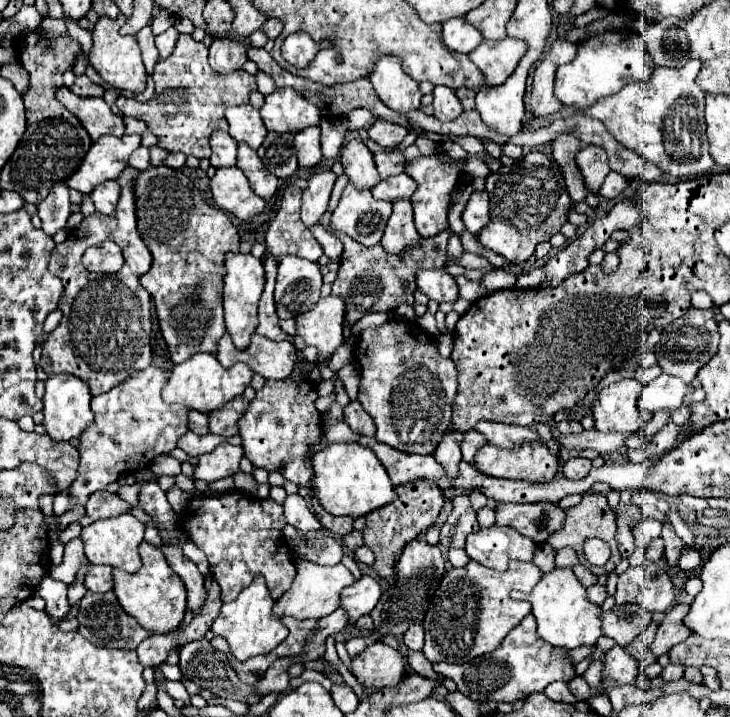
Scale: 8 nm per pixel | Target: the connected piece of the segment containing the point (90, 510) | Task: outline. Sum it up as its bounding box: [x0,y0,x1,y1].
[86,491,130,519]

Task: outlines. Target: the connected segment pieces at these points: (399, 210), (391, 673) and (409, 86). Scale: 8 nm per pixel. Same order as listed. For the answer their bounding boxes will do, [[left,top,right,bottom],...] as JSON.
[[380,199,420,253],[352,641,406,689],[368,55,422,111]]

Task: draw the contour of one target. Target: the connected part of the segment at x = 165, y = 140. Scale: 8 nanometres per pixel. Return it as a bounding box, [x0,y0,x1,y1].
[116,35,256,159]

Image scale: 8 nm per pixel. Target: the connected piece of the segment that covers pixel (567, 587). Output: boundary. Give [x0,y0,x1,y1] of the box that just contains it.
[512,569,604,647]

